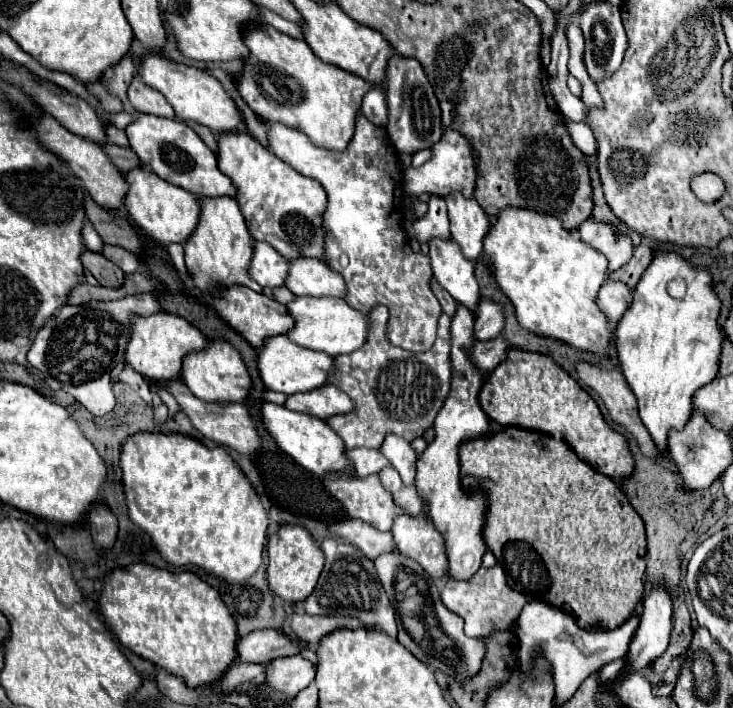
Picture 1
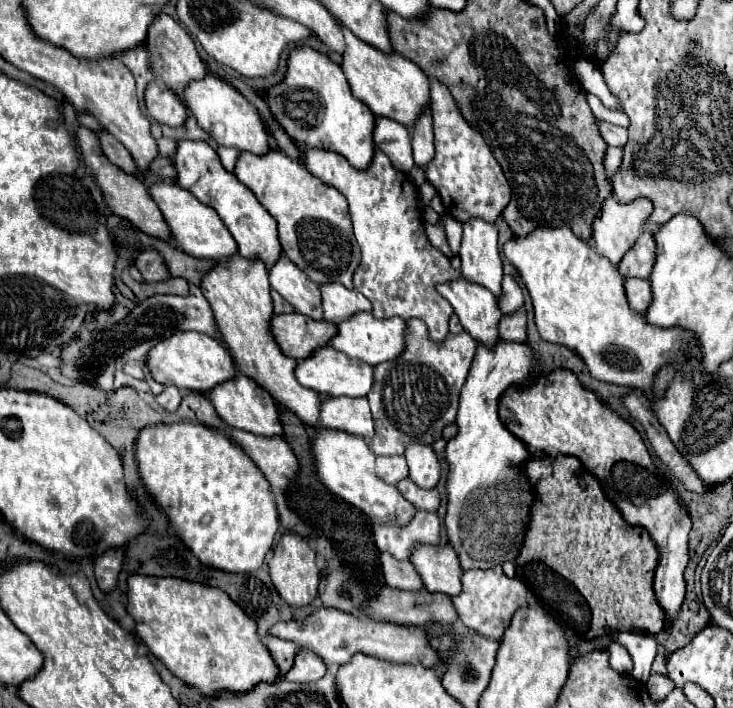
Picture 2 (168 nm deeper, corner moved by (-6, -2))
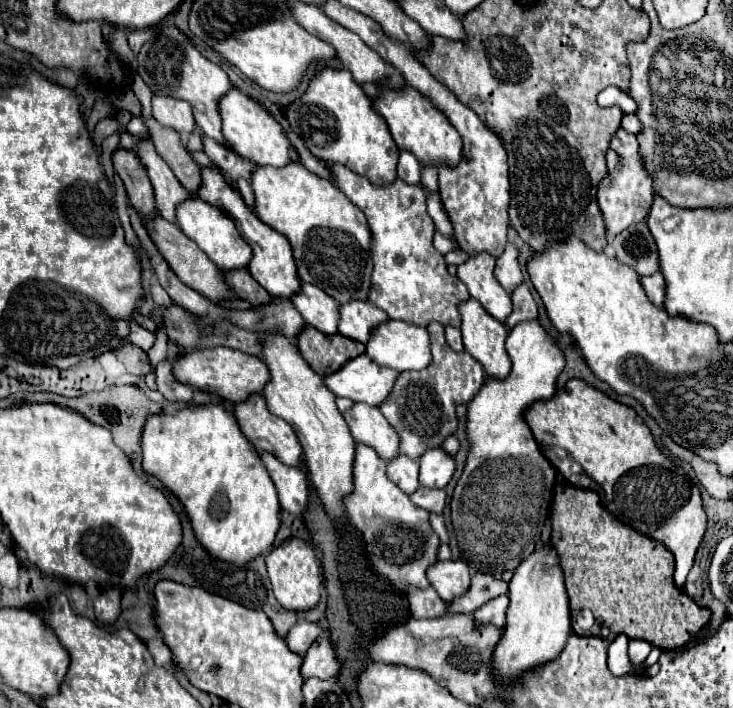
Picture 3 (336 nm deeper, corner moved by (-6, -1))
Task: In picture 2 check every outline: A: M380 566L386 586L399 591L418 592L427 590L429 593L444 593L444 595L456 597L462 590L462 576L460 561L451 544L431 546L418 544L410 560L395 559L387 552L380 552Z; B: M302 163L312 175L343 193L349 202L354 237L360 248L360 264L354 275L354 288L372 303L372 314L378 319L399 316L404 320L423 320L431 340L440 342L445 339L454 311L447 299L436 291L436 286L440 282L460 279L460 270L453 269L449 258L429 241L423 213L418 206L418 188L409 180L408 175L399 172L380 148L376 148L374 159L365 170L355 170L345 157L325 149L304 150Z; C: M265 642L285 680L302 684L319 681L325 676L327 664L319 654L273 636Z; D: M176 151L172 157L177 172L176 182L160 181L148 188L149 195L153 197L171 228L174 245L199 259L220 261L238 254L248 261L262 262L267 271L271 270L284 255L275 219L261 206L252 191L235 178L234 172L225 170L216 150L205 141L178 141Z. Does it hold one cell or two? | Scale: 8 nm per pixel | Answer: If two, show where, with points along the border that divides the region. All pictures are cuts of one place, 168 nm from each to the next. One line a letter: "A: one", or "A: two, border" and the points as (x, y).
A: two, border (410, 560), (422, 581), (424, 589)
B: one
C: two, border (300, 648), (294, 657), (290, 669), (283, 675)
D: two, border (175, 182), (210, 206), (218, 214), (220, 220), (234, 239), (238, 253)

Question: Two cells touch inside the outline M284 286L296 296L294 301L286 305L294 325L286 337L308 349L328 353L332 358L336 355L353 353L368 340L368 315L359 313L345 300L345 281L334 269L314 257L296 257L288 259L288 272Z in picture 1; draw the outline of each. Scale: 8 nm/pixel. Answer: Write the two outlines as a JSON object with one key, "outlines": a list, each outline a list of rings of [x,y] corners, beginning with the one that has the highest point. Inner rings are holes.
{"outlines":[[[[314,257],[288,259],[284,286],[295,296],[343,298],[346,290],[343,277]]],[[[296,296],[294,301],[286,305],[286,309],[294,321],[286,337],[301,347],[328,353],[333,358],[336,355],[353,353],[368,340],[368,315],[359,313],[342,298]]]]}

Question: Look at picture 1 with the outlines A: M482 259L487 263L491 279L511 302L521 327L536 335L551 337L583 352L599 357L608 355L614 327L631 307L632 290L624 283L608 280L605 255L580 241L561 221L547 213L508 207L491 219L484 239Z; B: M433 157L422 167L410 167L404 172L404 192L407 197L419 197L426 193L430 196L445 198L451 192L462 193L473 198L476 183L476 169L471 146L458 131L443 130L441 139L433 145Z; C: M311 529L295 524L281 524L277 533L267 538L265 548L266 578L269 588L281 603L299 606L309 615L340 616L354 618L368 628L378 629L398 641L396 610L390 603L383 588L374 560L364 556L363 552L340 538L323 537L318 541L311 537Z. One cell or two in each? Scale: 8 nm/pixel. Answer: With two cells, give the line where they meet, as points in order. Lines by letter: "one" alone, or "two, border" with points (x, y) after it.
A: two, border (607, 280), (600, 286), (595, 302), (612, 329)
B: one
C: two, border (319, 541), (318, 543), (324, 558), (323, 568), (317, 577), (316, 584), (300, 605)

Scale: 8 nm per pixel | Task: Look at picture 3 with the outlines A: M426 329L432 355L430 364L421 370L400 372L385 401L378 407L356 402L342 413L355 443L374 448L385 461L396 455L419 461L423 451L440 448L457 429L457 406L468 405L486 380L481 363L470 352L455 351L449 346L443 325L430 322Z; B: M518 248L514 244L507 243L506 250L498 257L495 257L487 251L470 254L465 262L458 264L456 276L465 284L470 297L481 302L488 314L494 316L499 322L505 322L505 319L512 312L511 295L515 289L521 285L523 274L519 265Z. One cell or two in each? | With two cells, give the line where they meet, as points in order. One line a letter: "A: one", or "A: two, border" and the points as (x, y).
A: two, border (378, 407), (380, 413), (394, 429), (398, 437), (397, 450), (399, 454)
B: two, border (497, 257), (493, 268), (493, 275), (509, 294)

